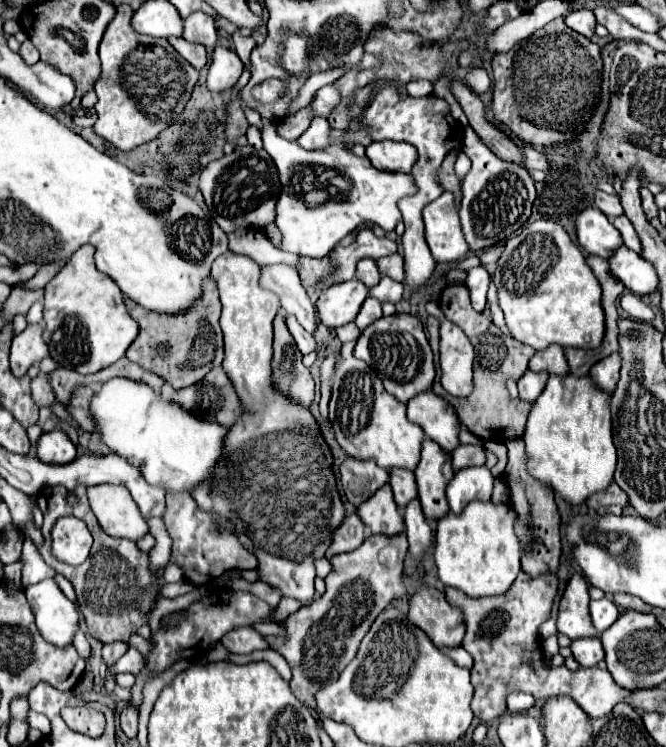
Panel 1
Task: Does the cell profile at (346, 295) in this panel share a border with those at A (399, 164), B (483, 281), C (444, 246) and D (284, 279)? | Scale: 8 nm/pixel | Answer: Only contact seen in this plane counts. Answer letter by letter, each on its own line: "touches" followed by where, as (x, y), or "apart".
A: apart
B: apart
C: apart
D: touches (316, 312)

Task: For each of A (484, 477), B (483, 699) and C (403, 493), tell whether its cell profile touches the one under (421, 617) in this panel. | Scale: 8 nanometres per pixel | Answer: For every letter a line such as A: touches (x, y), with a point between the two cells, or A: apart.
A: apart
B: touches (462, 615)
C: apart

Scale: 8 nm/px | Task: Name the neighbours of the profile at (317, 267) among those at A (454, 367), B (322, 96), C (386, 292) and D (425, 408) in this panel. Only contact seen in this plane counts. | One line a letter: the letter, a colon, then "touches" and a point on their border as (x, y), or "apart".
A: apart
B: apart
C: apart
D: apart

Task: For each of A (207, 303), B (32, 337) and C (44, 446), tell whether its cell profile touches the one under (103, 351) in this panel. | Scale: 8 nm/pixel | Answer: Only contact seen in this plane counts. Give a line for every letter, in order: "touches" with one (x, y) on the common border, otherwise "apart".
A: touches (135, 322)
B: touches (45, 339)
C: apart

